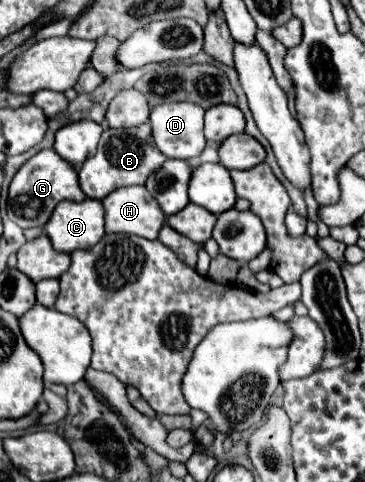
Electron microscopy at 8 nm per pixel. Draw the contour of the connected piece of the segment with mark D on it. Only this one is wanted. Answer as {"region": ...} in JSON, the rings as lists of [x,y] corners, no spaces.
{"region":[[[171,102],[171,104],[155,106],[151,110],[151,116],[149,116],[149,122],[151,122],[151,128],[153,128],[155,146],[167,158],[189,160],[189,158],[199,156],[203,152],[203,148],[205,148],[203,114],[205,114],[205,110],[199,108],[197,104],[191,104],[191,102]]]}

